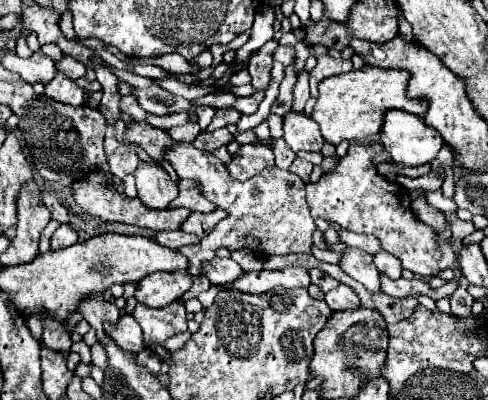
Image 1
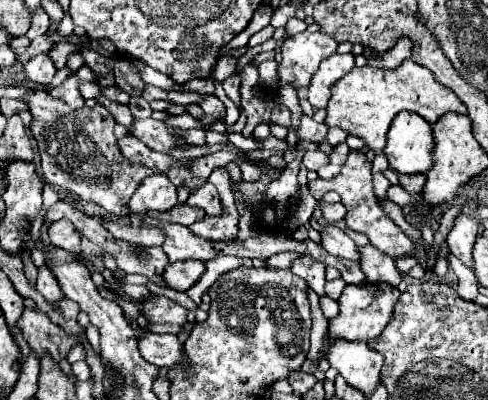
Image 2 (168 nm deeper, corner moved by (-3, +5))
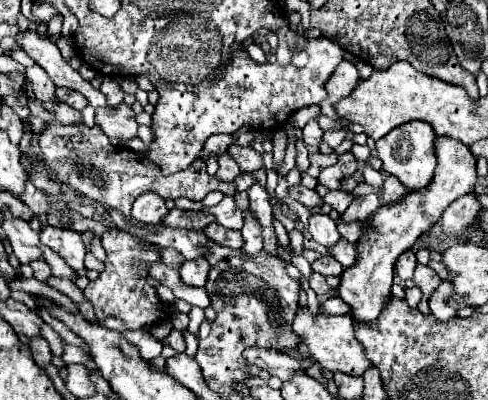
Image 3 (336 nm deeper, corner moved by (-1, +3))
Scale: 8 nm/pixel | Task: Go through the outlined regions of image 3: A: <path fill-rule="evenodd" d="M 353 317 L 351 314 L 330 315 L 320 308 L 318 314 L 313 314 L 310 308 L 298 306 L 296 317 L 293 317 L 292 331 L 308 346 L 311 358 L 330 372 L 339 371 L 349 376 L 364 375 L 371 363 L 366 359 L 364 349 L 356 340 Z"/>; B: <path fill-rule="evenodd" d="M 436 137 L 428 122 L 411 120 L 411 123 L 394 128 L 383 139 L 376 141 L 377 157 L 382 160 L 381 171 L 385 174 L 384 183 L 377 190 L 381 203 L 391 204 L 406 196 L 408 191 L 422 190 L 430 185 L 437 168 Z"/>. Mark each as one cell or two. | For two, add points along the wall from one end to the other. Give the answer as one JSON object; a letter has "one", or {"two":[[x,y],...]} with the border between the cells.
{"A":"one","B":{"two":[[385,174],[393,175],[409,190]]}}

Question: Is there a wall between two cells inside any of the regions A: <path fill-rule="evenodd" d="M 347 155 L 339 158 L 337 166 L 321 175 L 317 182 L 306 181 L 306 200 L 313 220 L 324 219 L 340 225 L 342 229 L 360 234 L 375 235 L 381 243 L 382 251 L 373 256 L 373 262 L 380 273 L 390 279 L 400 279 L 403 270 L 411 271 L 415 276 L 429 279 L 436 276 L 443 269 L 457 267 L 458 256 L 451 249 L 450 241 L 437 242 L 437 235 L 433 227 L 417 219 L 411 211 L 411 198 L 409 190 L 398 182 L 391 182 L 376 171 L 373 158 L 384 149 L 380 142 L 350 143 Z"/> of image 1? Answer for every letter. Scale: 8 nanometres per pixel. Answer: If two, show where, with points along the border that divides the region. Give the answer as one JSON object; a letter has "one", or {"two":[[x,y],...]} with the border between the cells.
{"A":{"two":[[382,250],[390,252],[401,263],[403,269]]}}

